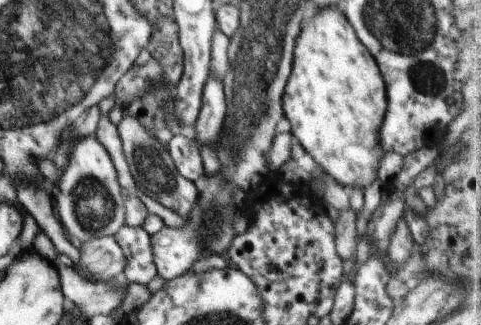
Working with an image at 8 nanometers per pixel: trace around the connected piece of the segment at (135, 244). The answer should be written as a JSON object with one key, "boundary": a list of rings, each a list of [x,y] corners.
{"boundary":[[[126,224],[114,235],[125,257],[125,277],[130,283],[149,283],[158,274],[151,247],[151,236],[143,226],[131,227]]]}

